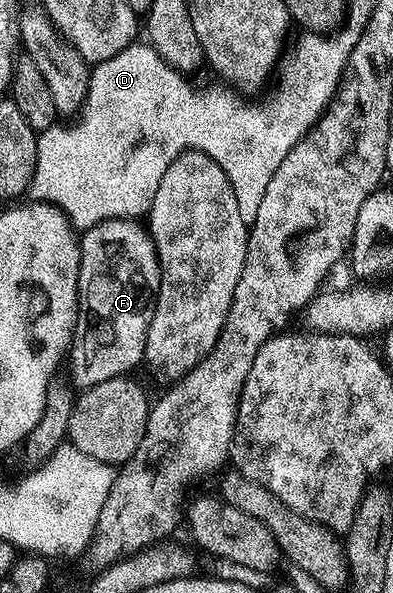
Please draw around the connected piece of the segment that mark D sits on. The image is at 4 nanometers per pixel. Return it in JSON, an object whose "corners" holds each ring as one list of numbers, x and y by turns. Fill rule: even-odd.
{"corners":[[358,30,339,32,332,35,302,32,302,37,284,50,275,77,277,86,262,101,248,101,248,96,225,83,192,85,186,74,167,64,149,43,128,45,119,51,119,55,111,55,111,59,92,66,87,99,81,106,81,112,70,120,73,121,70,125,58,123,40,130,35,175,27,190,28,196,33,196,30,198,34,202,44,203,64,213,77,231,111,219,141,219,153,205,155,191,159,191,163,175,167,175,176,161,192,151,210,157,225,172,235,191,235,203,239,203,239,215,243,215,247,223,252,223,259,211,259,202,267,191,267,183,271,183,271,177,279,171,283,159,287,159,309,136,337,96,349,53,359,36]]}

